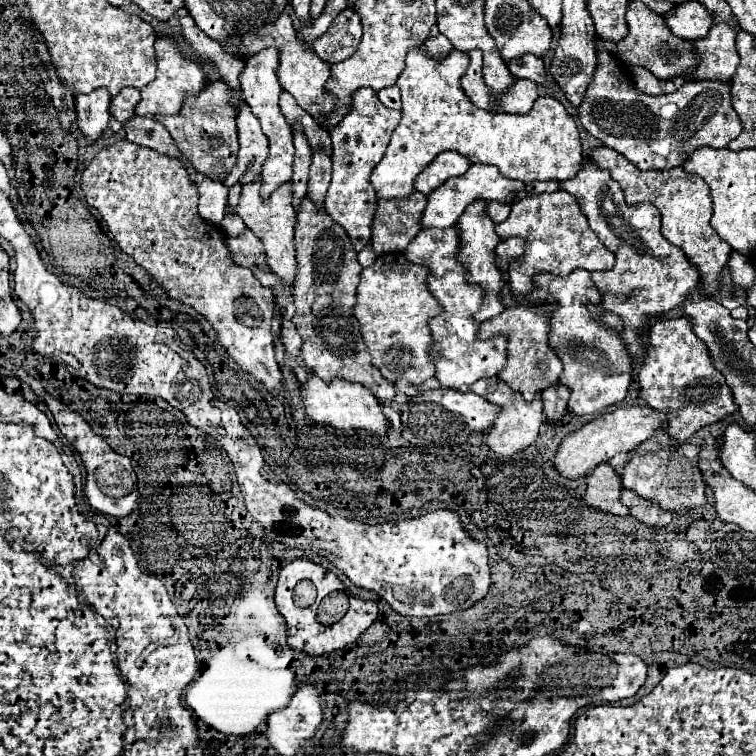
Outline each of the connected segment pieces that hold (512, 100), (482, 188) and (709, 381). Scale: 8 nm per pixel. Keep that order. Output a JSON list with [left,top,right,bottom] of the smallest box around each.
[[501,78,539,114],[421,164,527,228],[637,318,737,442]]

